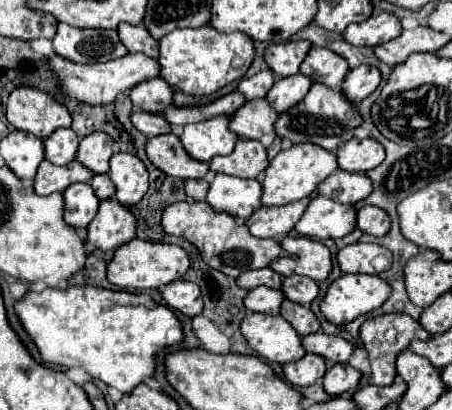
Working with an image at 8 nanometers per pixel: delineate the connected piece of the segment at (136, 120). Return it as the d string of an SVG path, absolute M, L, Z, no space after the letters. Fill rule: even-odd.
M132 110L130 120L136 130L140 130L146 136L158 136L164 132L172 132L172 126L160 116L160 114L150 114L142 110Z

